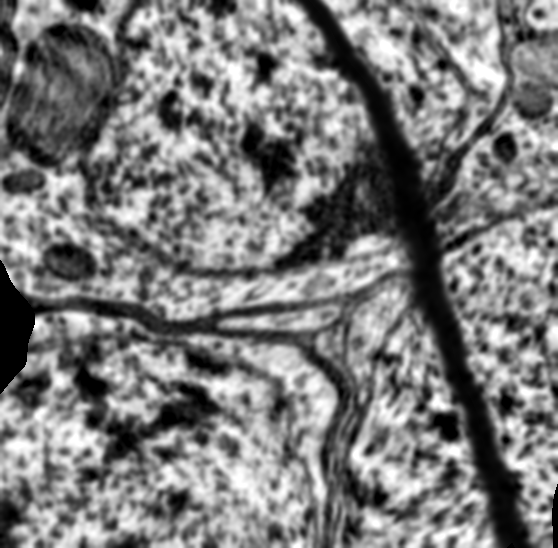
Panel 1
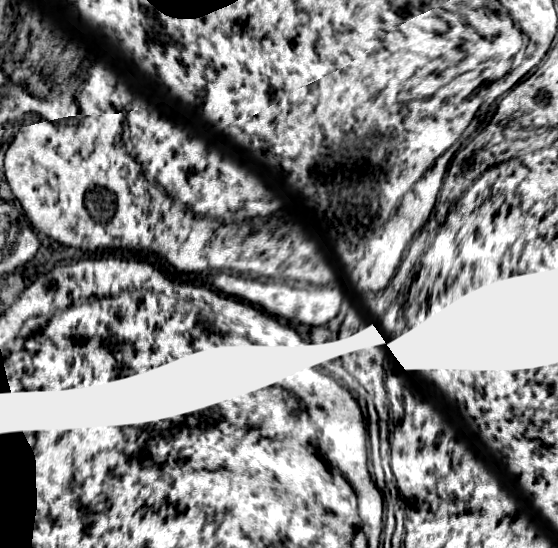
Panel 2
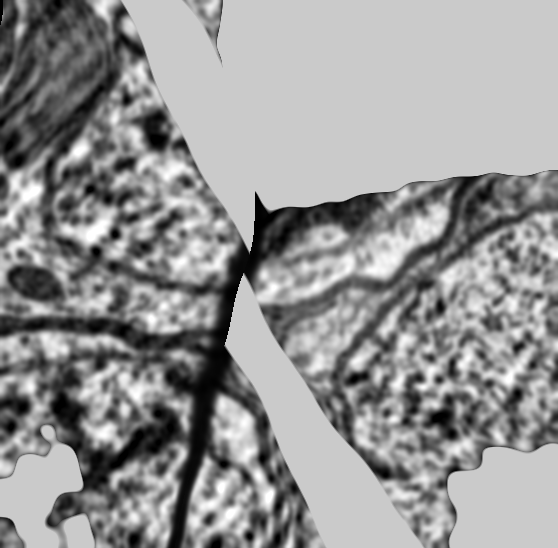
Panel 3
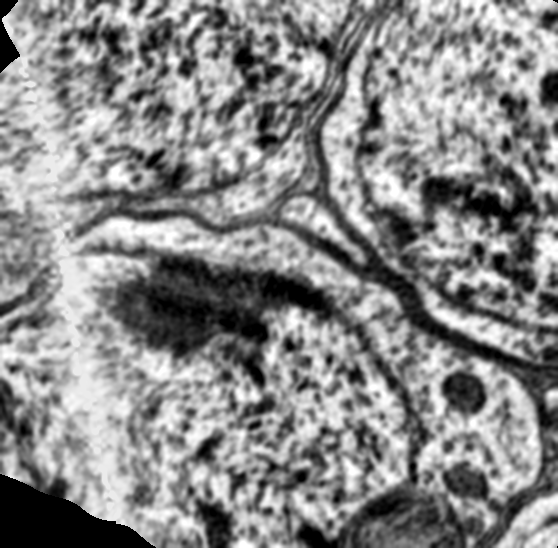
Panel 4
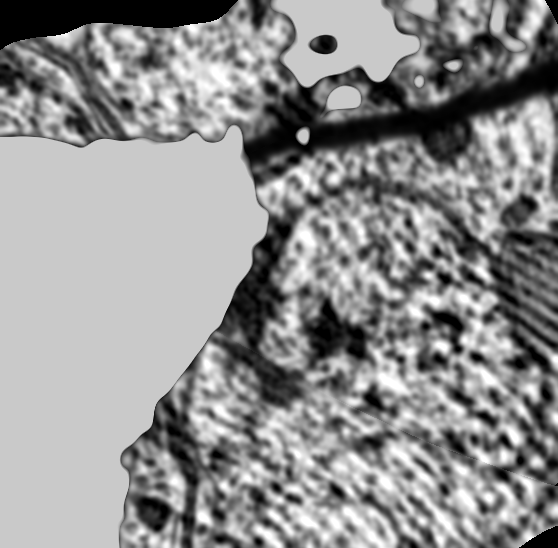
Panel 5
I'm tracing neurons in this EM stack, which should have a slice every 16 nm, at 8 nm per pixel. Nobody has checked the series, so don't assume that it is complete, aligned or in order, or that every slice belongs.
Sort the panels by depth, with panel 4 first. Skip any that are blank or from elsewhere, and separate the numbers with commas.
4, 2, 3, 1, 5

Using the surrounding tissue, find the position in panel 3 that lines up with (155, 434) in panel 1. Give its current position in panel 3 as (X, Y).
(122, 465)

